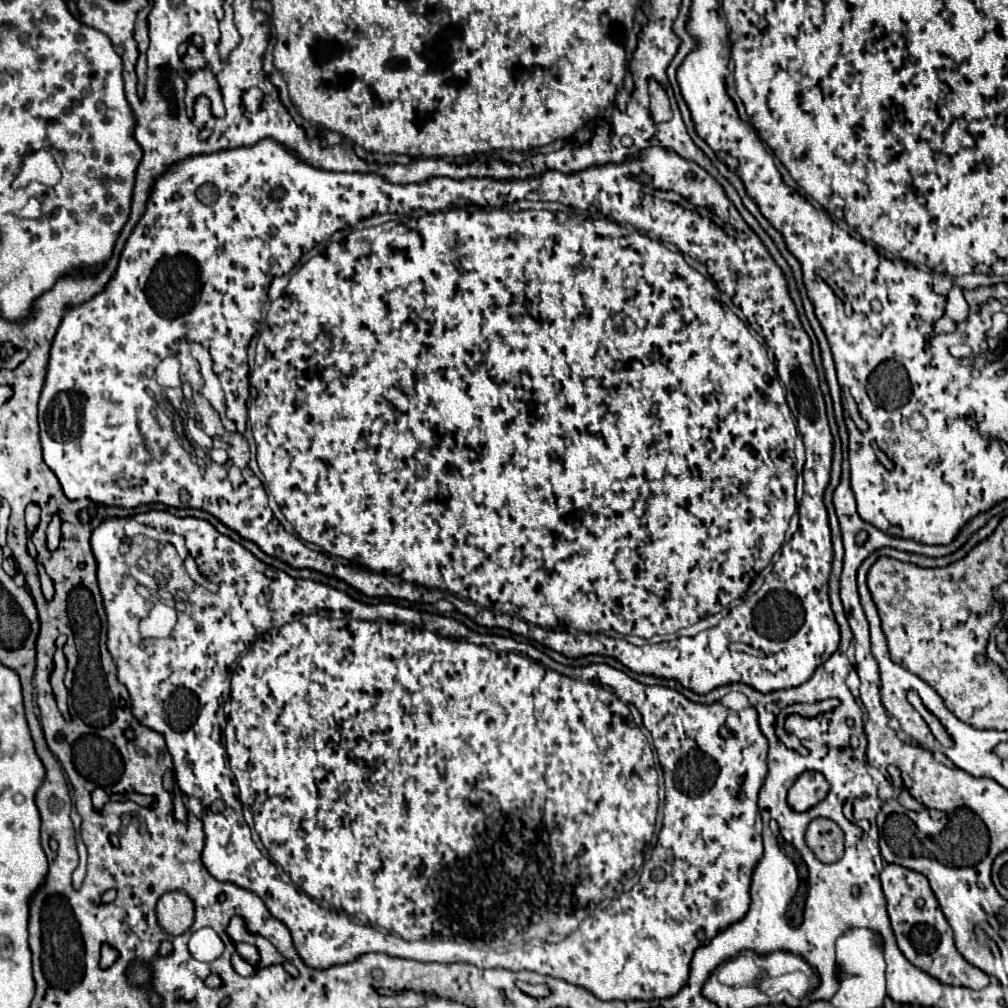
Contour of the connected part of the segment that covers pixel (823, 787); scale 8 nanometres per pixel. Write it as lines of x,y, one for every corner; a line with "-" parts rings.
803,772
789,788
787,802
795,812
807,812
817,806
829,792
829,782
821,772

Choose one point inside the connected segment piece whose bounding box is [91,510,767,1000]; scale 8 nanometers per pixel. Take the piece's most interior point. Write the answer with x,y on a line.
461,771

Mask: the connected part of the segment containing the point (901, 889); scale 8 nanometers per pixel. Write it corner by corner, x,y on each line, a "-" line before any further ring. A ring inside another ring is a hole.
887,864
881,872
881,884
883,884
885,900
887,900
891,928
897,938
897,946
913,966
921,968
929,976
949,986
965,986
971,990
981,990
989,984
987,974
975,968
973,964
969,964
957,952
953,942
953,930
947,924
939,908
939,902
923,874
899,864

